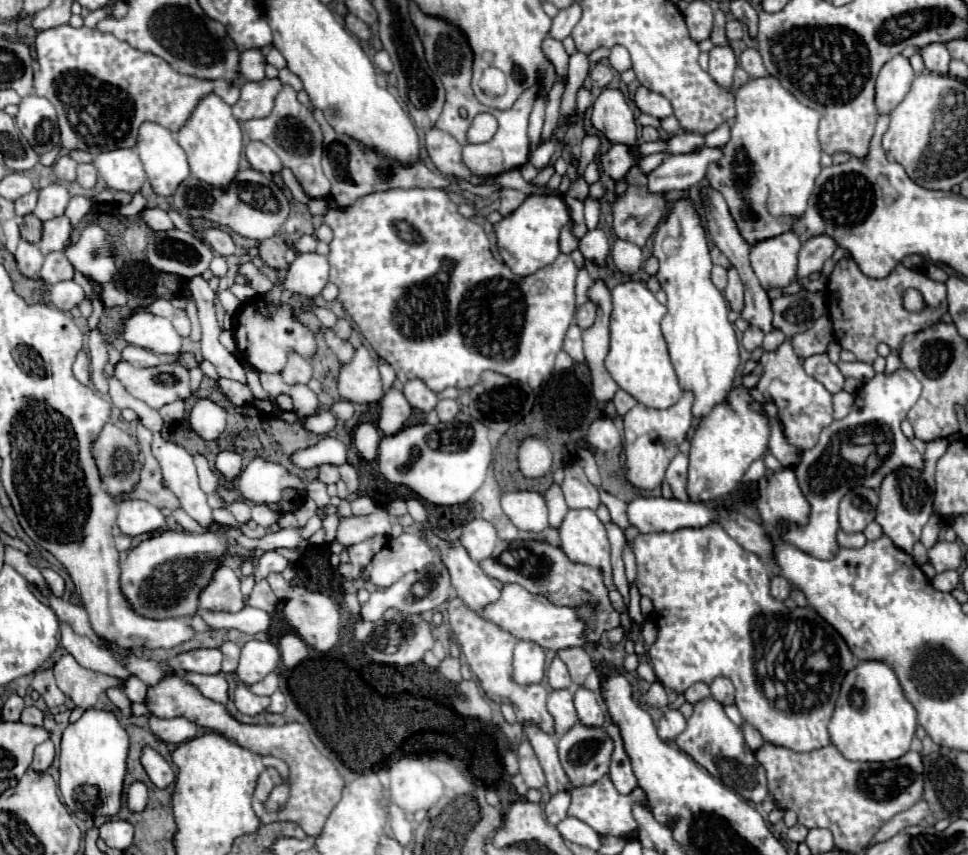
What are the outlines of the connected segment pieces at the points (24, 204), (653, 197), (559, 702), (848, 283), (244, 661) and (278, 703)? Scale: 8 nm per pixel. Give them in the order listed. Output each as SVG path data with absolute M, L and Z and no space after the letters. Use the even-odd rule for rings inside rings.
M32 191L32 193L24 195L24 197L20 197L16 201L16 215L18 217L24 217L24 215L32 213L34 207L36 207L36 199L38 199L38 191Z
M638 163L632 165L630 171L626 171L624 181L628 183L626 191L622 195L616 195L616 199L612 201L612 217L614 217L612 225L614 225L614 233L620 239L624 239L624 241L630 241L630 243L634 243L638 247L644 247L644 243L656 233L658 223L666 217L670 203L668 203L668 199L666 199L664 193L652 193L652 191L648 191L648 187L646 187L648 175L638 167Z
M562 689L562 691L552 691L548 697L548 711L554 717L554 735L560 739L570 727L578 723L578 715L574 709L572 693Z
M842 259L836 263L830 279L828 279L828 313L830 321L834 325L834 337L840 343L842 349L848 349L856 355L858 361L874 363L878 357L876 349L880 343L888 343L890 349L896 349L902 345L906 335L914 335L914 331L922 331L926 327L932 327L942 313L948 311L946 303L946 285L936 283L930 277L926 277L918 269L908 269L902 263L894 267L894 271L884 279L870 279L866 277L858 265L852 259ZM906 289L918 289L922 291L926 305L930 307L928 313L908 313L902 307L902 291Z
M252 639L242 647L236 675L242 683L254 685L262 681L268 673L272 673L278 667L278 661L280 661L280 653L276 645L272 645L270 641Z
M276 691L272 697L270 697L270 707L266 709L266 713L284 713L286 709L286 701L284 701L284 695L280 691Z

